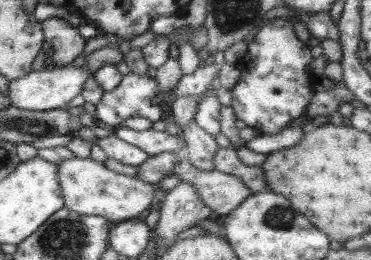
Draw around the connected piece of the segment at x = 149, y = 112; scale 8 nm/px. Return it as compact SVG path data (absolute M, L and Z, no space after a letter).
M130 72L122 75L122 82L115 90L103 94L98 105L91 108L90 115L97 116L96 123L105 127L122 126L130 117L146 118L155 123L162 118L162 110L171 108L171 103L161 102L161 97L162 93L158 90L153 77Z

